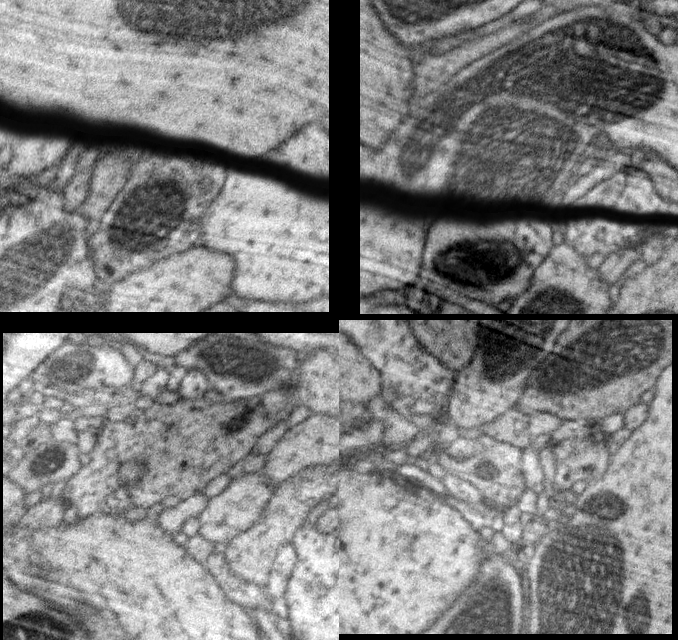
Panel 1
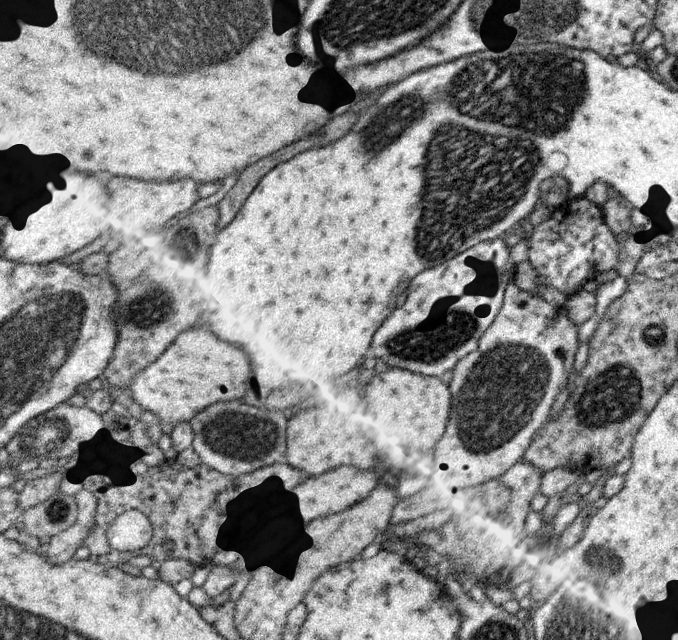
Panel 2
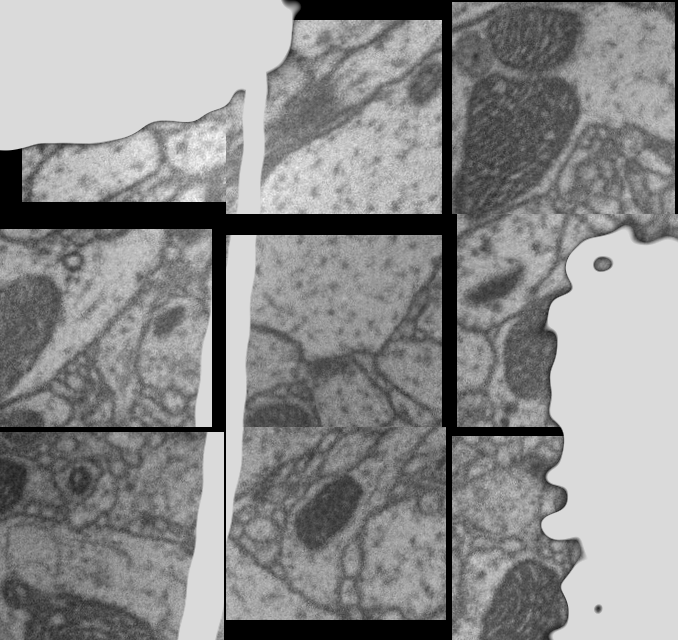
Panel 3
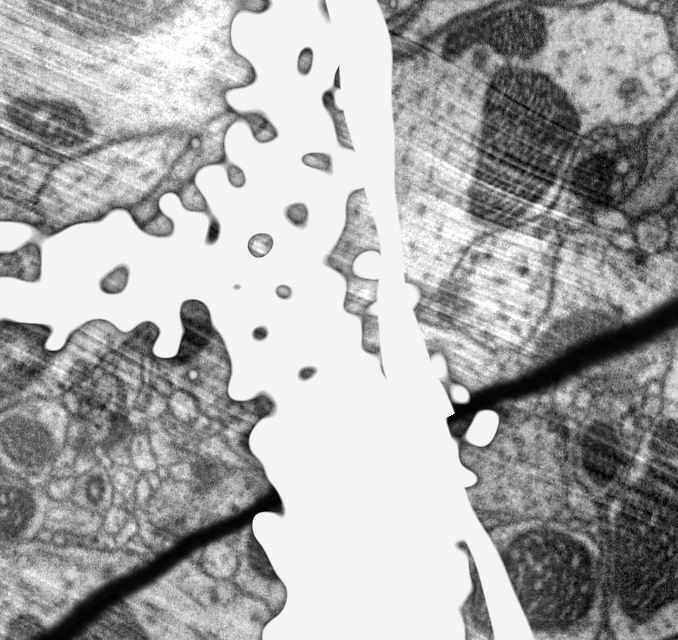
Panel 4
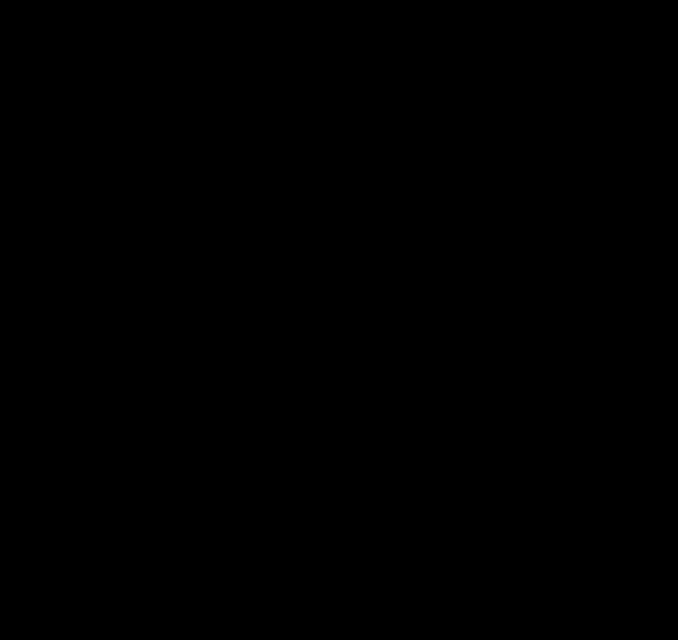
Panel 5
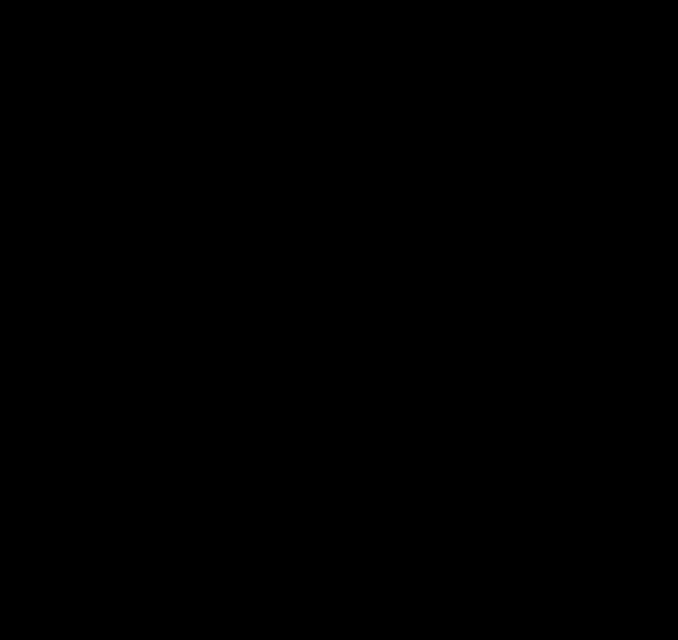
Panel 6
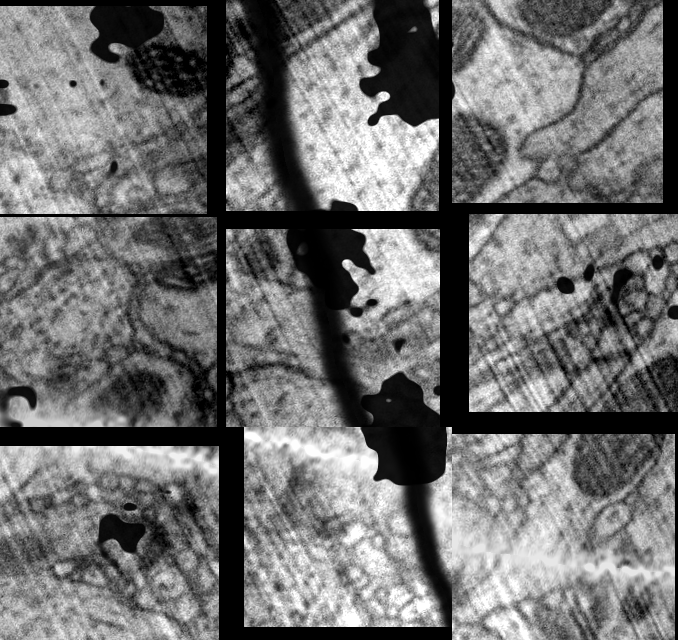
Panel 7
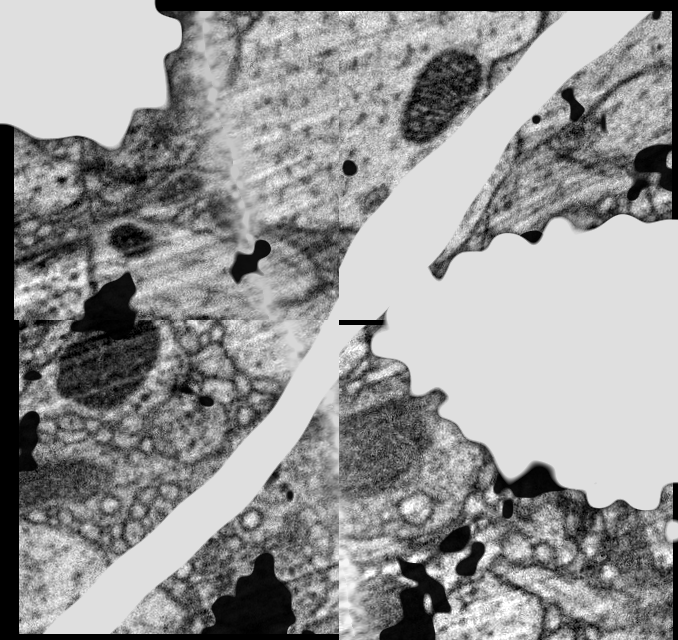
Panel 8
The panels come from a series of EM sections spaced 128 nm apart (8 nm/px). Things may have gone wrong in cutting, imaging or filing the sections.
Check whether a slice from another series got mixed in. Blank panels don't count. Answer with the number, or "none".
none

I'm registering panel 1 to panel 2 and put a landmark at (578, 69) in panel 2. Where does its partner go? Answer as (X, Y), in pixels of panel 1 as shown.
(632, 44)

